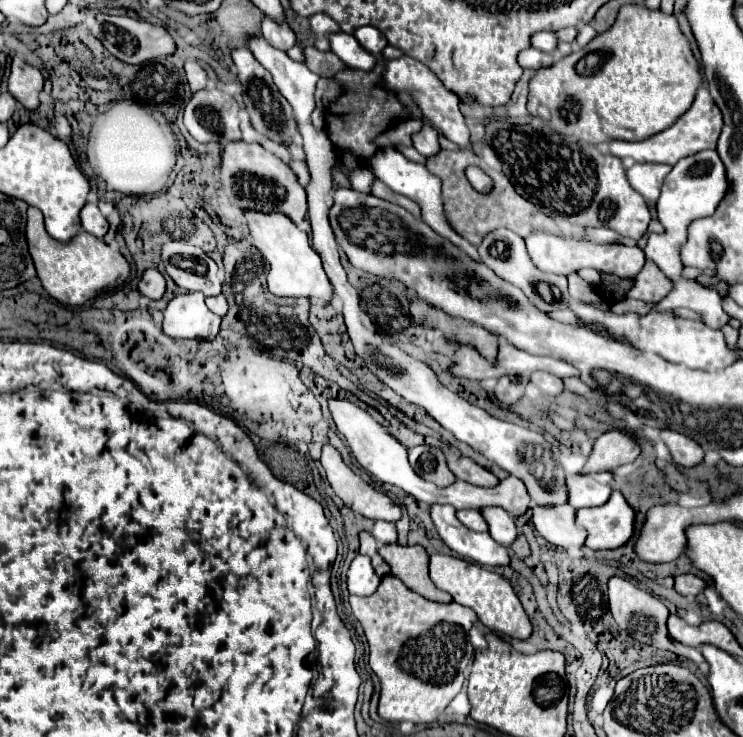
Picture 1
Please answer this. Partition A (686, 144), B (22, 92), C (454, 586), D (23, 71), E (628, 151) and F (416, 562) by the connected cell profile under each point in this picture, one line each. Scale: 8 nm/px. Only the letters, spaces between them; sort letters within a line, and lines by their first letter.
A E
B D
C
F

